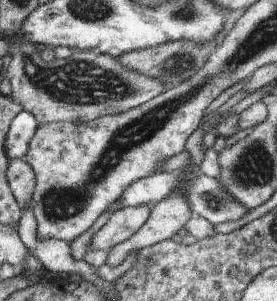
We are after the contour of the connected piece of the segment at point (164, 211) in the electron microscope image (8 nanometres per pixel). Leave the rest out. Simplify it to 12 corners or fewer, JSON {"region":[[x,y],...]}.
{"region":[[179,192],[154,205],[130,239],[109,252],[118,267],[133,250],[171,240],[192,215]]}

